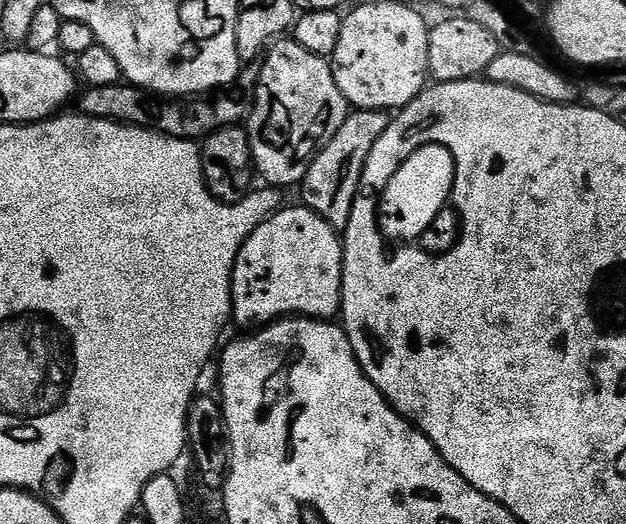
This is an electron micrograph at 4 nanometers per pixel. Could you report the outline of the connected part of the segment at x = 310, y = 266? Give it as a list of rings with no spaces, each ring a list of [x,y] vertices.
[[[303,205],[288,207],[285,211],[277,210],[267,216],[264,222],[257,223],[254,233],[248,235],[248,239],[242,245],[242,249],[236,258],[234,273],[232,274],[232,319],[240,323],[256,323],[252,325],[267,325],[276,322],[277,319],[285,317],[307,317],[310,319],[323,319],[325,321],[333,318],[332,314],[339,312],[342,307],[342,292],[344,289],[344,244],[338,232],[325,221],[318,213]]]

